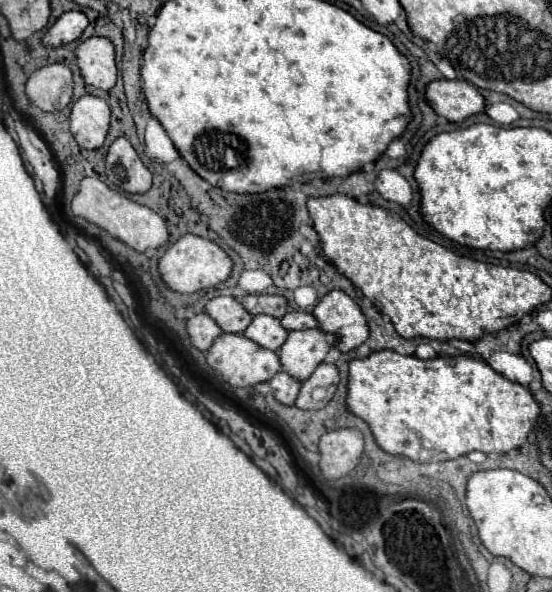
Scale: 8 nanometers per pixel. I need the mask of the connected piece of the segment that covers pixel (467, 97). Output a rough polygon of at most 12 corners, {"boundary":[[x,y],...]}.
{"boundary":[[433,80],[425,100],[449,122],[485,108],[467,80]]}

